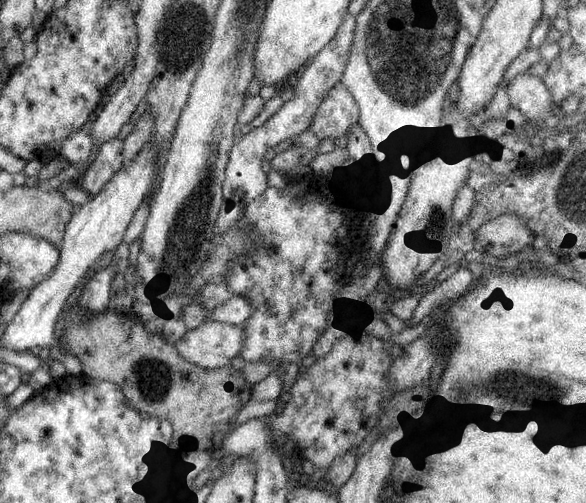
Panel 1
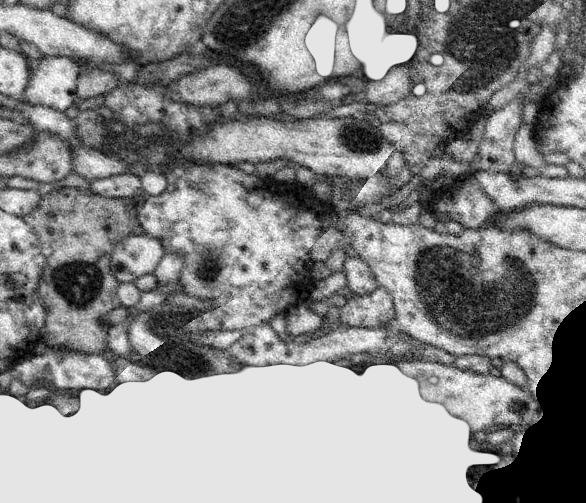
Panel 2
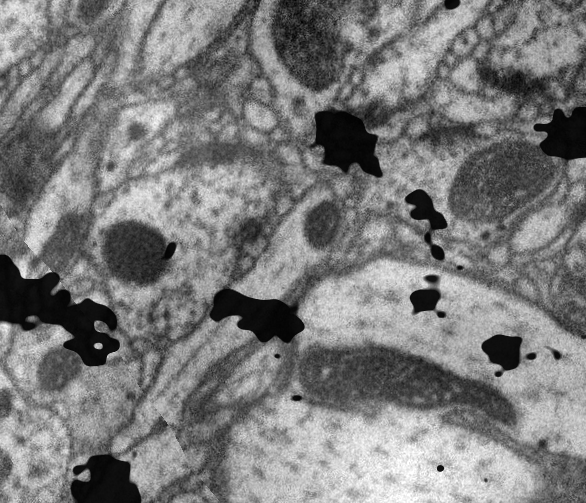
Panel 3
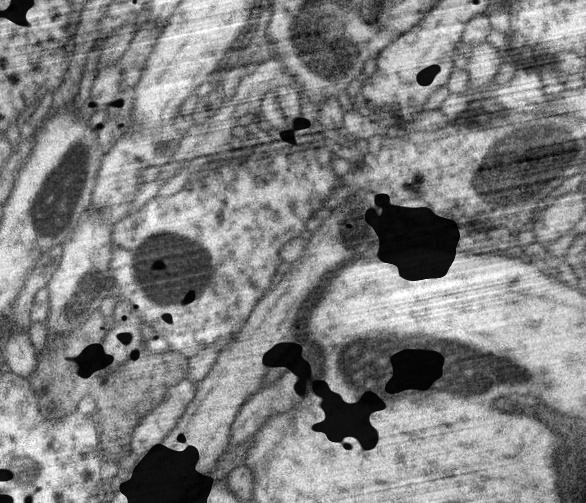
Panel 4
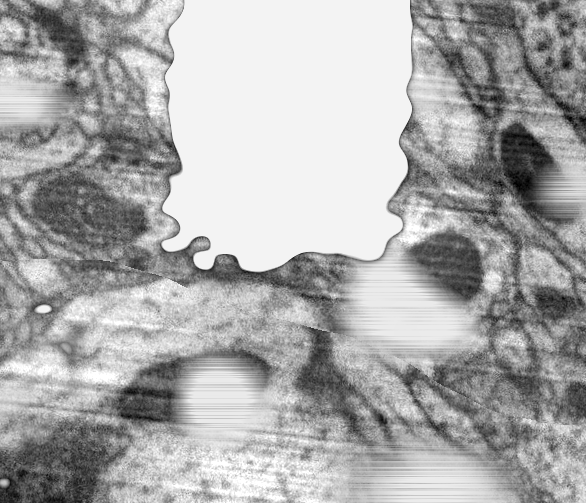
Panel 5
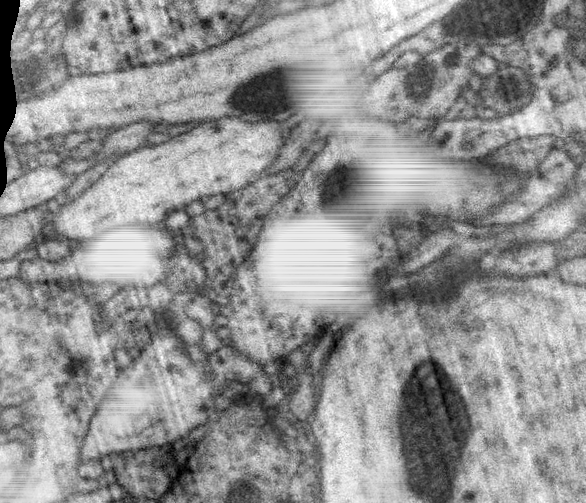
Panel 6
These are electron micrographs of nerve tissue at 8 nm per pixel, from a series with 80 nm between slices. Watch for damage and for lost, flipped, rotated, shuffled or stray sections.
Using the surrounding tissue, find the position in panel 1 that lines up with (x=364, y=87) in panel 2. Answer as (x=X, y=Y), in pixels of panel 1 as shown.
(x=479, y=258)

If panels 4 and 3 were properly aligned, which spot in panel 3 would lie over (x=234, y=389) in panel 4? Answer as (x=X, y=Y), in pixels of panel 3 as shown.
(x=186, y=378)

